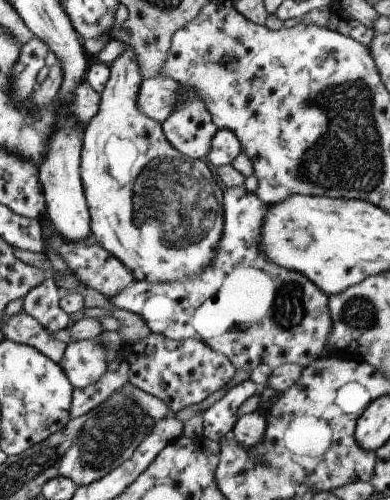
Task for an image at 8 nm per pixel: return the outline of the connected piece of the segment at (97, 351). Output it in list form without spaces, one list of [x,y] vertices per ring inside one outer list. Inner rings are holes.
[[[102,334],[94,339],[68,343],[59,365],[75,389],[97,382],[108,365]]]

